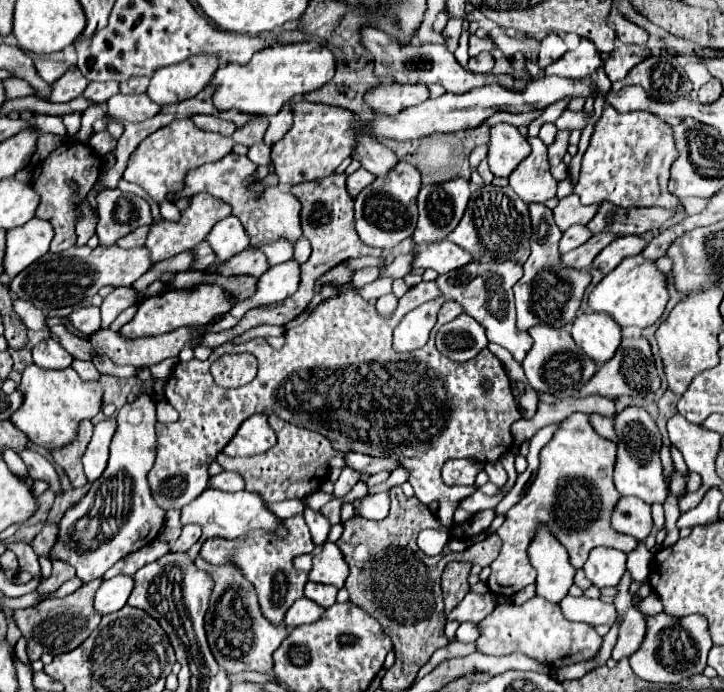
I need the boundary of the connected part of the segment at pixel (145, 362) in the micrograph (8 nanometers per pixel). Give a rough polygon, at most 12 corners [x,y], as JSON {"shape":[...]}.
{"shape":[[177,328],[127,340],[100,329],[89,341],[119,366],[151,366],[177,356],[205,328]]}

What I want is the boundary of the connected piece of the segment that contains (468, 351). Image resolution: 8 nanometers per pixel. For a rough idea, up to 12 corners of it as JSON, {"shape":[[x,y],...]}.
{"shape":[[461,314],[439,328],[443,356],[465,362],[489,340],[475,318]]}

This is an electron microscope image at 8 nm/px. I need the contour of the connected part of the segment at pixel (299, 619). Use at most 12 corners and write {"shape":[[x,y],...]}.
{"shape":[[299,598],[285,614],[285,626],[313,624],[325,608]]}

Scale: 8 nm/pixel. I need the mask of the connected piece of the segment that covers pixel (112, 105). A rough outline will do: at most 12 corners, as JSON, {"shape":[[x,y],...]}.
{"shape":[[115,94],[107,116],[95,120],[103,132],[111,122],[143,122],[159,112],[147,94]]}

